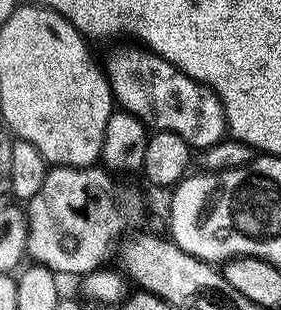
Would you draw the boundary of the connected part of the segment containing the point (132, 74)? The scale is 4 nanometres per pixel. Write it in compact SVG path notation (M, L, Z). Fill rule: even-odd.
M129 43L123 49L114 49L104 60L104 72L106 80L110 82L110 92L113 93L115 102L125 112L136 115L151 130L163 133L172 131L180 135L190 144L191 150L205 151L220 143L227 136L226 112L222 106L222 100L214 94L209 85L202 85L196 79L192 79L187 73L181 73L172 63L168 63L155 53Z

